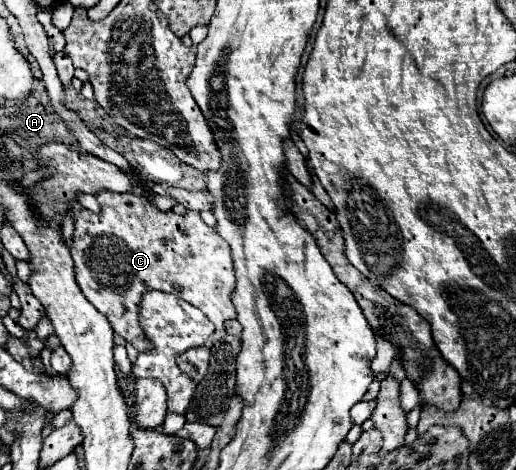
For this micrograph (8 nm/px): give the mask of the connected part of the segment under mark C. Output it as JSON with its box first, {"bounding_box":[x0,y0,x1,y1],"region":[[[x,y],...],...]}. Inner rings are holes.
{"bounding_box":[70,192,236,384],"region":[[[100,192],[96,198],[102,210],[94,214],[84,208],[78,212],[74,224],[70,254],[74,258],[78,286],[96,310],[110,320],[114,332],[138,352],[150,348],[140,322],[134,320],[134,304],[140,304],[142,292],[162,290],[198,306],[214,322],[216,330],[206,344],[178,356],[178,368],[198,384],[208,370],[212,344],[226,334],[224,322],[236,318],[232,304],[236,278],[230,246],[198,212],[188,212],[186,216],[162,212],[154,204],[148,204],[146,198],[130,192]]]}

